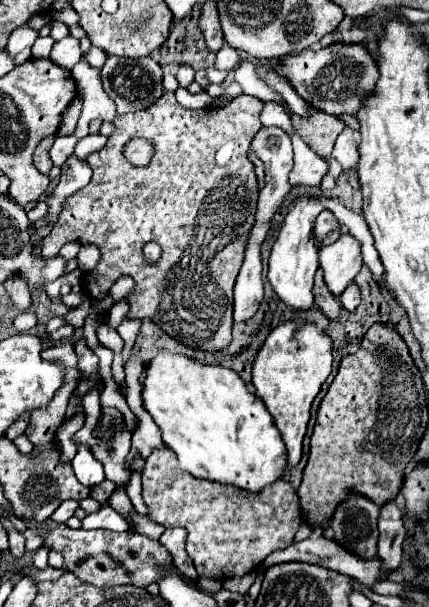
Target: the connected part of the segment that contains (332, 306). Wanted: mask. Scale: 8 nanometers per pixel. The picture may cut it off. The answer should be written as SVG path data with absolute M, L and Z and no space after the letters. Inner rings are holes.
M317 271L315 273L315 287L313 287L313 295L315 295L315 303L319 305L319 309L329 317L329 319L337 319L339 317L339 309L341 303L329 293L327 285L323 283L323 273Z

